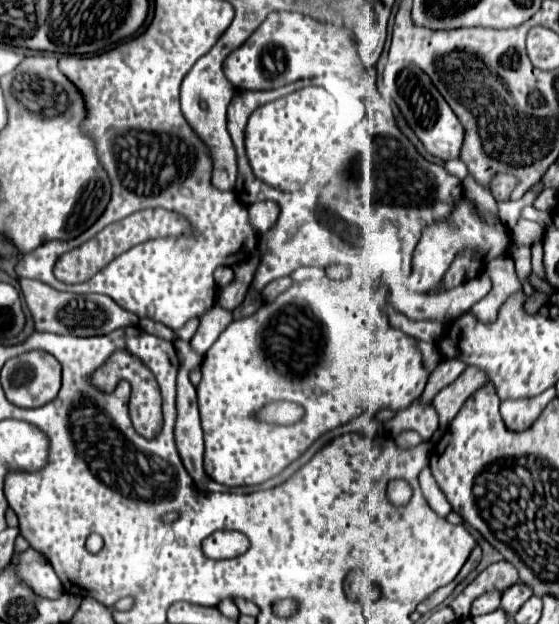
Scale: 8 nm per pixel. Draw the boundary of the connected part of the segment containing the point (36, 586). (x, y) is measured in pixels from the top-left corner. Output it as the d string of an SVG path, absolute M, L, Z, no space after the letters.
M29 548L27 552L23 552L23 556L17 558L17 564L19 576L27 580L27 584L35 590L35 594L43 598L59 598L63 594L61 580L57 578L49 560L37 550Z

